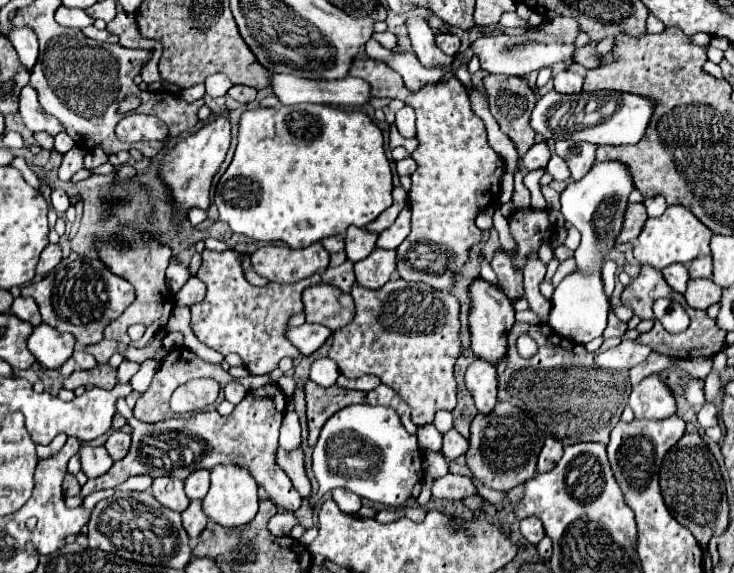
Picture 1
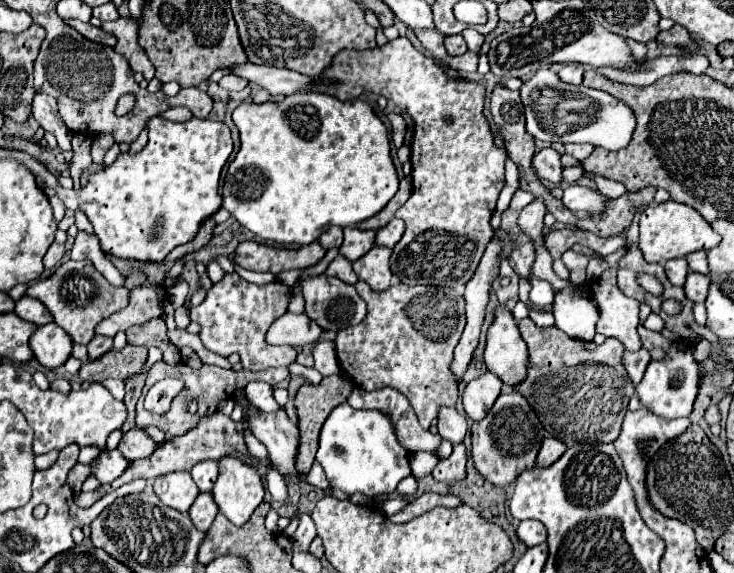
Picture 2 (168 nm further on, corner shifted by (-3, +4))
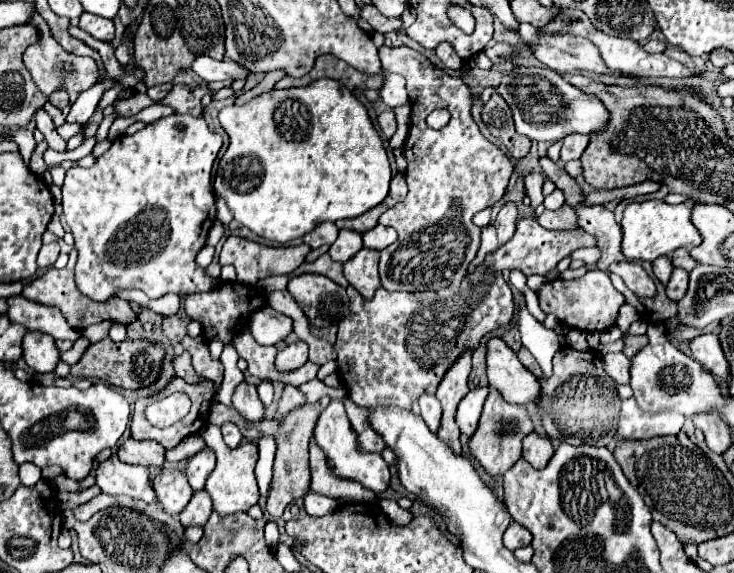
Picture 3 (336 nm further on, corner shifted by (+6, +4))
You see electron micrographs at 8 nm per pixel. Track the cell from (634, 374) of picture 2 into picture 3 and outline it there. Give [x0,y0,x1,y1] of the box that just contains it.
[604,354,630,384]

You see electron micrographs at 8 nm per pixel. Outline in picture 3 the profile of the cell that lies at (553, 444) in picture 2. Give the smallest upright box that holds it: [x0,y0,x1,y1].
[522,432,554,468]

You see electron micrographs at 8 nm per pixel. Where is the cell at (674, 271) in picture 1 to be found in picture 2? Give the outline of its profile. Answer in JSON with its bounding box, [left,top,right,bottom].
[665,258,689,286]

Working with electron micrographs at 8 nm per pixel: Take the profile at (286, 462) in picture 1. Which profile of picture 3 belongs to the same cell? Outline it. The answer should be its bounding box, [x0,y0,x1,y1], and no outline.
[232,382,264,420]

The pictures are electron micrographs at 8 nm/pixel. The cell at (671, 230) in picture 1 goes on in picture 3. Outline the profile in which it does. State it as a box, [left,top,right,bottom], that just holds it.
[622,200,702,260]

